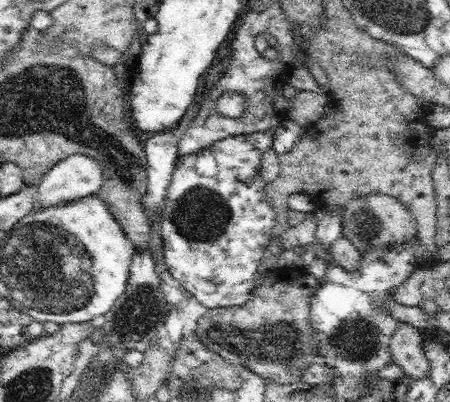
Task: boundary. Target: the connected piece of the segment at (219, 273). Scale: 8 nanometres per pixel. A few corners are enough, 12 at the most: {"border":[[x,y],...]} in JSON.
{"border":[[274,128],[175,163],[164,264],[207,309],[244,305],[277,222]]}

